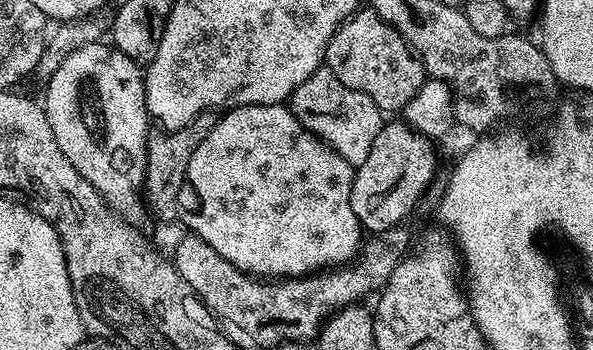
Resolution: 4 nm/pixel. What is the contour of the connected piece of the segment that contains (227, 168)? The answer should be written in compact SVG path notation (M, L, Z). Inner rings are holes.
M252 104L242 108L230 108L213 125L211 134L207 134L207 138L203 138L203 142L199 142L199 150L195 150L195 154L191 154L187 184L191 192L193 188L194 194L201 199L201 205L198 206L197 212L191 213L186 218L185 224L189 227L186 229L192 235L203 238L203 242L207 242L207 246L211 246L211 250L215 250L215 254L227 258L227 262L234 264L239 271L258 278L305 276L310 272L344 266L360 253L363 243L361 223L359 218L355 218L355 210L351 210L351 186L354 171L354 165L347 163L330 144L314 136L312 132L305 131L302 124L298 122L296 114L293 113L292 107L285 104Z

